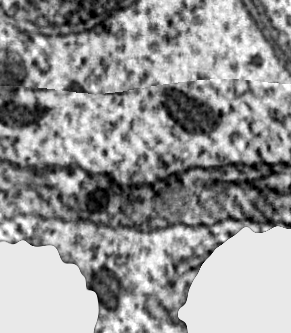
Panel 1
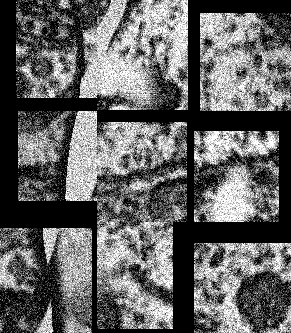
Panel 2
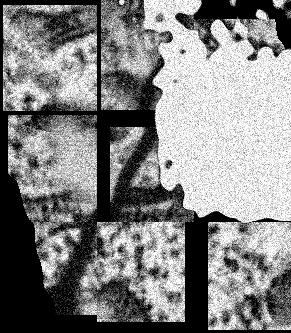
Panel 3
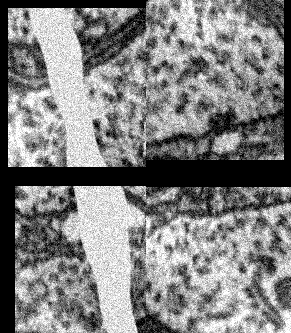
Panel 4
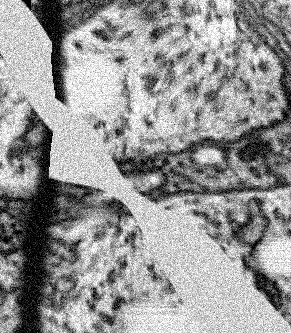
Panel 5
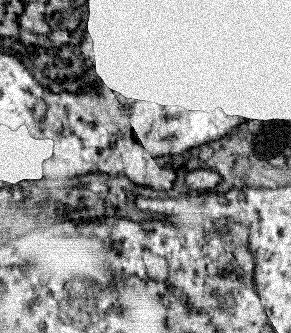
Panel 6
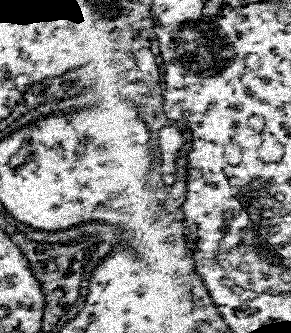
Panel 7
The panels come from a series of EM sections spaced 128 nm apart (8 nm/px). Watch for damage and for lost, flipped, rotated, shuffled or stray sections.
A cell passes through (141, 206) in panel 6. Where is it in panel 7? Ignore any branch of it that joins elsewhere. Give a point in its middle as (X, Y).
(171, 139)

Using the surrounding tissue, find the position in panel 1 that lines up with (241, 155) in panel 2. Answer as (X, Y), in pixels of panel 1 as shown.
(268, 158)

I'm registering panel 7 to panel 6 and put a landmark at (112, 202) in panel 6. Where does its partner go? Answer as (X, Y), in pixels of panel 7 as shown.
(176, 214)

